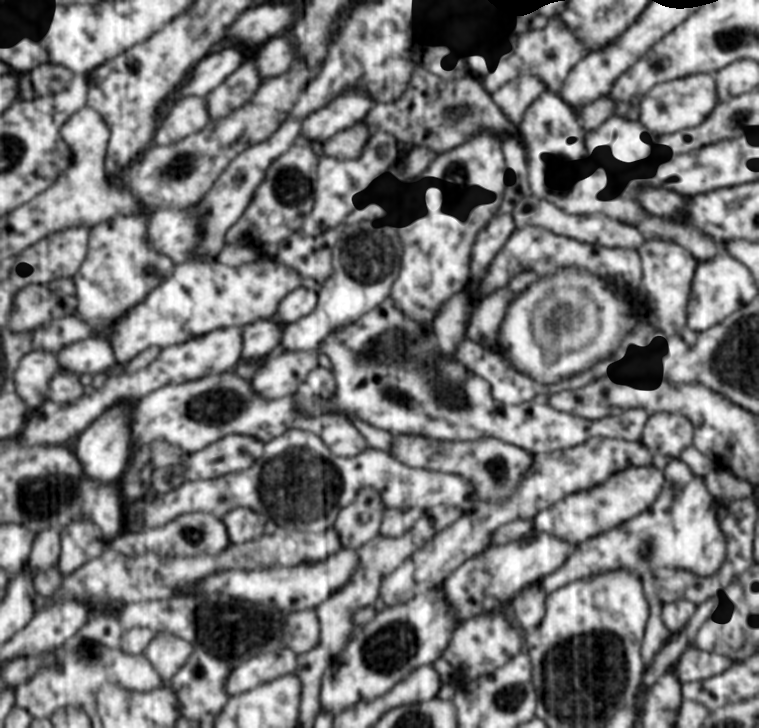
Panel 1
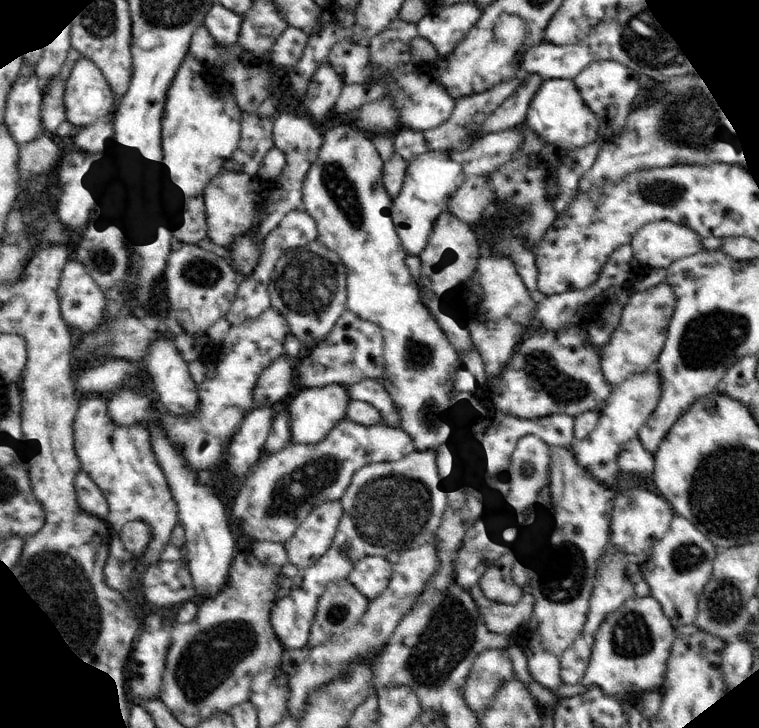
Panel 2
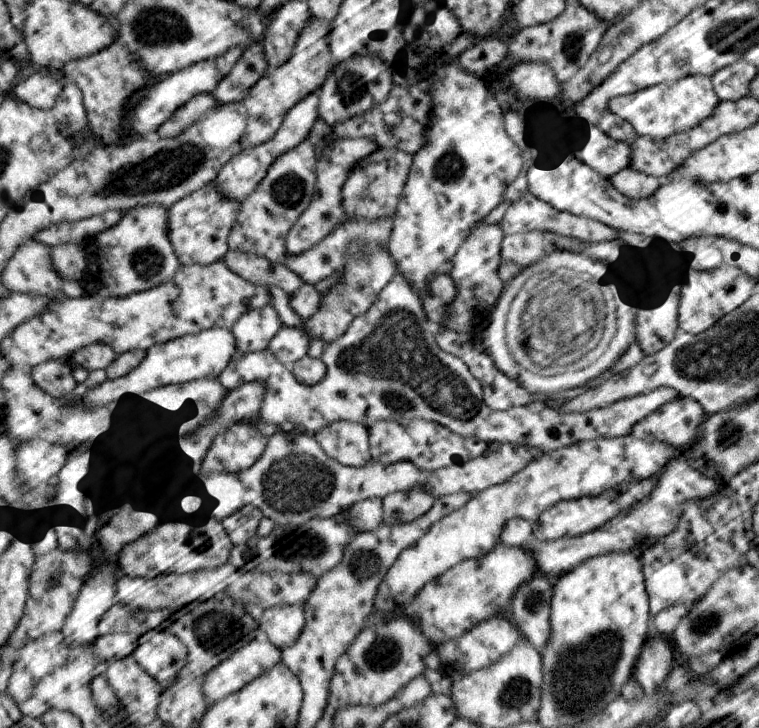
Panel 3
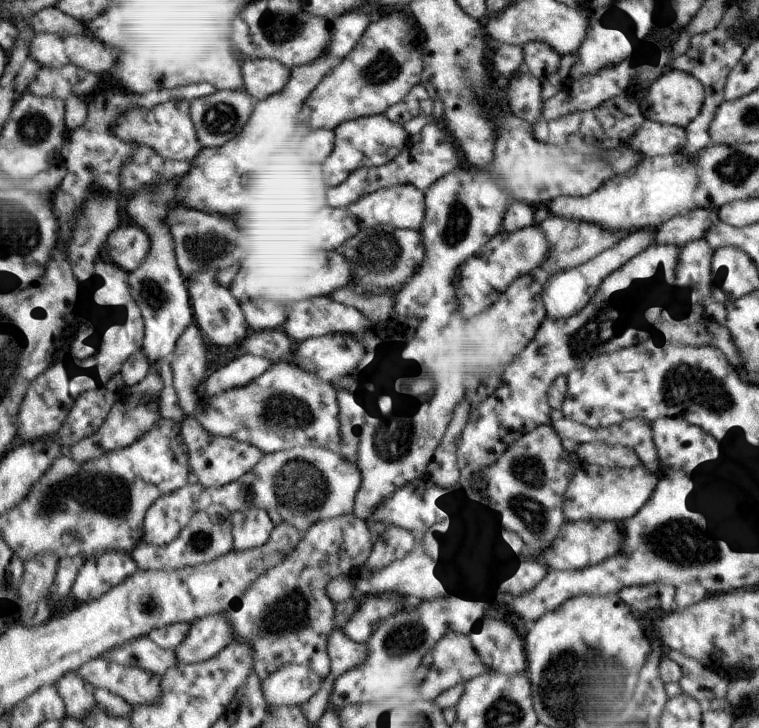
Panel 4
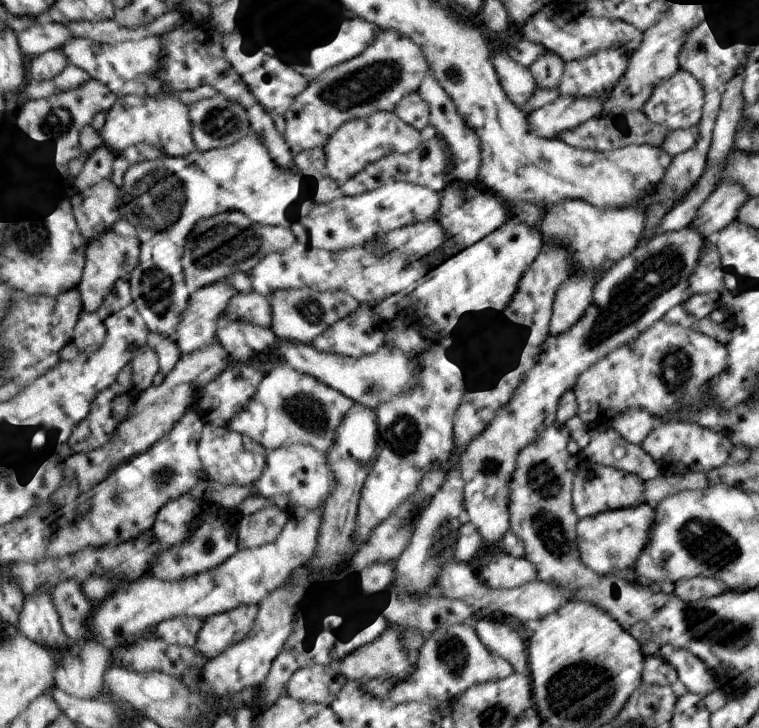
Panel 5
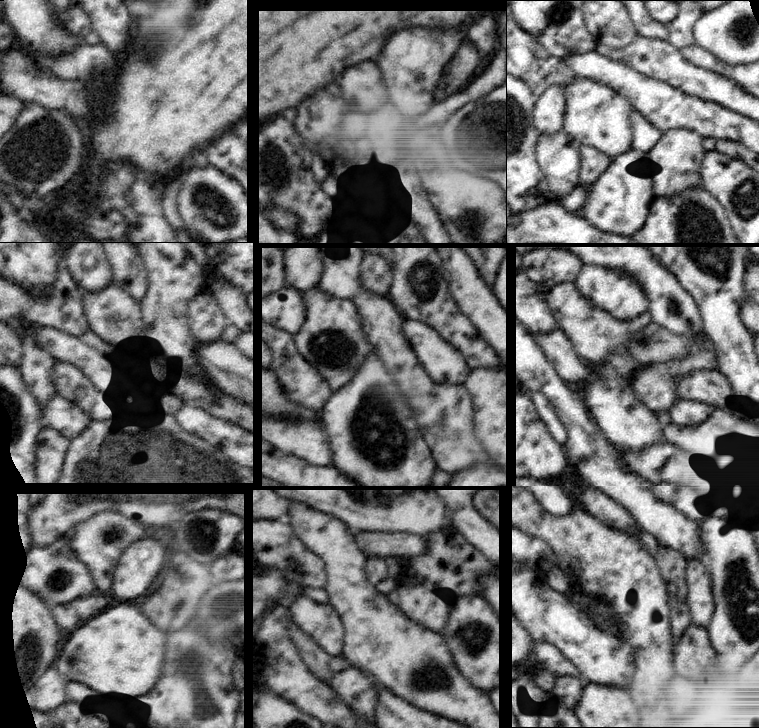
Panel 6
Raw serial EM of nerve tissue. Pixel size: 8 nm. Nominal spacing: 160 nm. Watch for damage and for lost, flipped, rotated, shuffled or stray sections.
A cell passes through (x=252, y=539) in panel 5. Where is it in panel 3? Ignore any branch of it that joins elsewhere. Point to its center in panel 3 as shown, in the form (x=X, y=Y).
(x=243, y=528)

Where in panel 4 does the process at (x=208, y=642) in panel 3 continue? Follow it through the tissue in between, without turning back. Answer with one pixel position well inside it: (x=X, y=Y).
(x=288, y=616)

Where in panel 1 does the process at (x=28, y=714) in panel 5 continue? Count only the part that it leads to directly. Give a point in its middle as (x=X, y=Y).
(x=72, y=679)

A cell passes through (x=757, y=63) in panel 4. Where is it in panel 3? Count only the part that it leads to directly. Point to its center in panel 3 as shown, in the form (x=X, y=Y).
(x=733, y=82)

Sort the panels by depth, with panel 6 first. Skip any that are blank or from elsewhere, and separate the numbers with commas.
6, 5, 4, 2, 1, 3

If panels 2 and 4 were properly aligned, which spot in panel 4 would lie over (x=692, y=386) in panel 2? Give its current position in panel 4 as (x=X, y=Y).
(x=614, y=572)

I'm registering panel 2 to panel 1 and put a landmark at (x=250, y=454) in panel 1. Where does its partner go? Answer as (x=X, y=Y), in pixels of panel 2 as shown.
(x=332, y=514)

